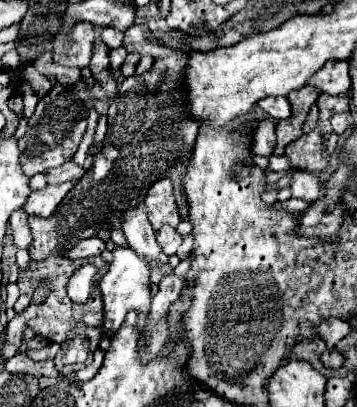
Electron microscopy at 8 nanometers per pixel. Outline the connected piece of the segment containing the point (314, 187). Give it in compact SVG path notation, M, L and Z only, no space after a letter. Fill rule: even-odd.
M290 170L290 190L292 198L302 198L306 202L314 202L324 194L322 182L316 176L302 170Z

